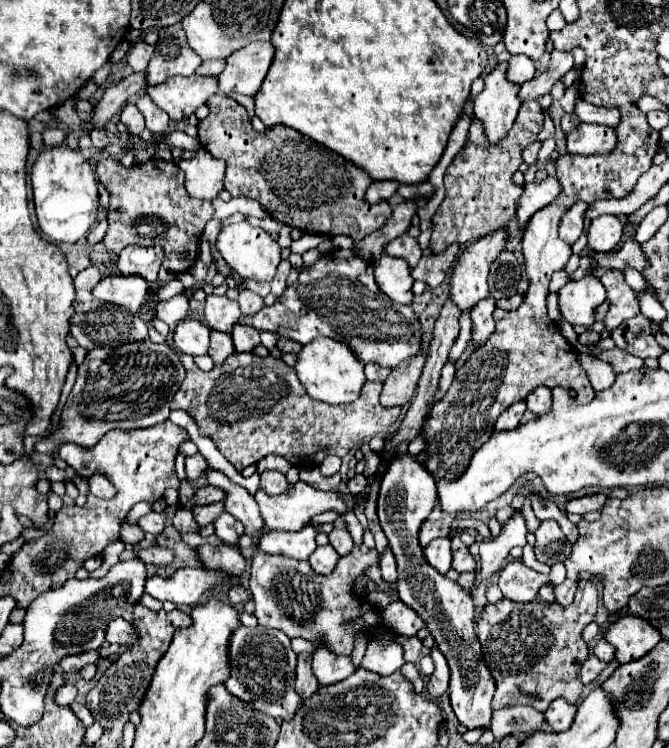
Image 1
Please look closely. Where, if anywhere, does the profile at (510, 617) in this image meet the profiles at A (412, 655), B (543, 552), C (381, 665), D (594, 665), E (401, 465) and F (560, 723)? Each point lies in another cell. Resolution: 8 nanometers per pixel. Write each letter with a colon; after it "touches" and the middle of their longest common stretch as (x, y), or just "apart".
A: apart
B: apart
C: apart
D: touches (580, 671)
E: touches (485, 665)
F: touches (563, 699)

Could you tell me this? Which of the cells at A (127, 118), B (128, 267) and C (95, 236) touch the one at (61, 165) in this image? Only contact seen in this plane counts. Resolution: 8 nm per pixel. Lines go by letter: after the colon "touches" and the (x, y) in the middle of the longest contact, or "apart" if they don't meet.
A: apart
B: apart
C: touches (91, 228)

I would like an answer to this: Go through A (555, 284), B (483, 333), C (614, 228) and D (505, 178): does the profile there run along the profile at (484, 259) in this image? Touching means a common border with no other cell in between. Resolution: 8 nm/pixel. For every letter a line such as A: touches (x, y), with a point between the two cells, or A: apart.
A: apart
B: touches (481, 299)
C: apart
D: touches (484, 235)

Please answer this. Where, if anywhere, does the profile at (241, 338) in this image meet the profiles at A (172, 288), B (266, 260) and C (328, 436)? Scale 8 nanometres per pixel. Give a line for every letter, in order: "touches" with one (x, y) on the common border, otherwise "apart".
A: apart
B: apart
C: touches (243, 352)

